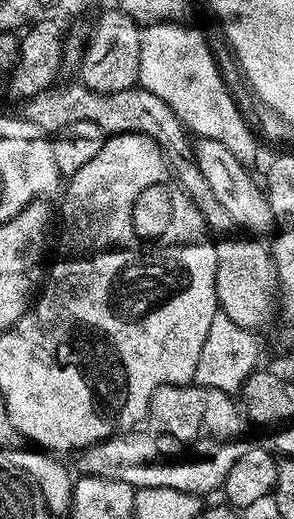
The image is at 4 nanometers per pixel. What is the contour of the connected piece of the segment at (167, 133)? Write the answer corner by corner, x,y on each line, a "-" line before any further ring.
83,85
64,87
61,91
49,90
43,95
35,95
23,104
24,122
32,124
41,132
59,133
70,125
78,125
78,121
90,121
90,125
98,125
108,135
125,135
138,133
150,137
164,151
164,158
172,169
172,177
181,189
192,198
192,204
202,213
204,222
213,232
233,230
234,224
230,213
214,197
206,177
202,177
202,169
198,169
193,144
189,132
180,118
162,101
162,97
154,97
154,93
139,85
130,89
122,89
118,93
98,93

